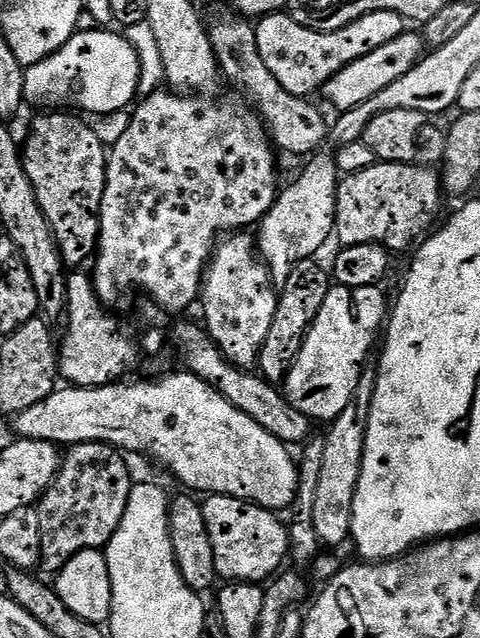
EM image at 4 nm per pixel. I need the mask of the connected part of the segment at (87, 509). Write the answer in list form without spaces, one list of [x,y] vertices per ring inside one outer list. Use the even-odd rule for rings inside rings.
[[[80,443],[69,446],[65,450],[58,479],[42,496],[36,508],[40,515],[40,531],[42,532],[42,563],[41,568],[47,569],[50,575],[56,575],[76,555],[85,549],[105,550],[110,544],[112,535],[120,527],[120,519],[124,519],[124,511],[128,507],[128,495],[132,478],[126,466],[127,458],[112,445],[96,443]]]

